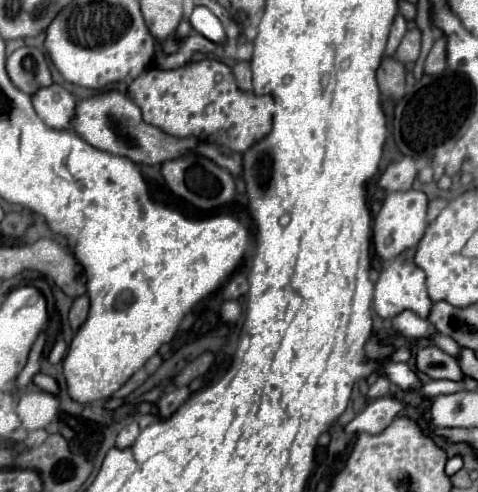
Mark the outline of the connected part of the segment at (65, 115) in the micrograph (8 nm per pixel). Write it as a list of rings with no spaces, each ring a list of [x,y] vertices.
[[[60,85],[40,89],[32,95],[32,103],[40,119],[54,129],[68,129],[76,115],[76,99]]]

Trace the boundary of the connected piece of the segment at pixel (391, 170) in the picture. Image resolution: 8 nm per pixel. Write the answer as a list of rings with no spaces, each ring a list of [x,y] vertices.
[[[404,157],[402,161],[396,161],[388,165],[388,169],[380,177],[380,187],[386,189],[386,193],[392,191],[408,191],[418,175],[416,161],[412,157]]]

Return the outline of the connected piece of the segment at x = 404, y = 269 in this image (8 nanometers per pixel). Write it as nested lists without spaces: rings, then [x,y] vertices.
[[[416,249],[404,251],[404,255],[400,255],[396,261],[392,261],[388,267],[384,267],[380,273],[380,279],[374,289],[374,311],[384,319],[392,319],[394,315],[402,313],[404,309],[410,309],[416,315],[420,315],[422,319],[426,319],[428,311],[432,309],[432,299],[428,297],[426,283],[424,283],[426,275],[420,267],[414,265],[414,253],[416,253]]]

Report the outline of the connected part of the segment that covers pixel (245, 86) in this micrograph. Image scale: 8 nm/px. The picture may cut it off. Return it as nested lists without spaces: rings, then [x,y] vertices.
[[[236,63],[232,69],[236,83],[242,91],[252,91],[252,73],[250,73],[250,65],[248,63]]]

